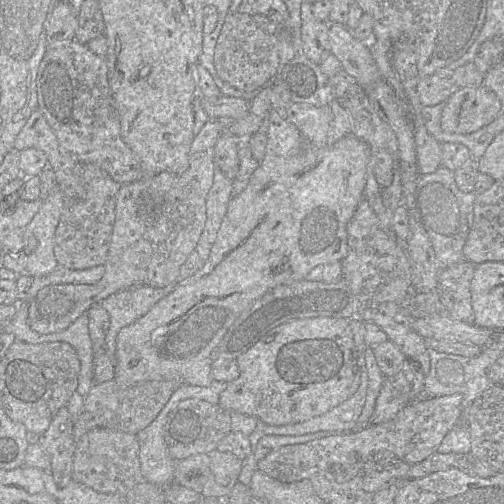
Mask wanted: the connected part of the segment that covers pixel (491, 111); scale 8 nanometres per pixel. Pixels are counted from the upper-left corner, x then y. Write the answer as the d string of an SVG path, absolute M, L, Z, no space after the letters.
M485 86L456 89L443 102L441 129L469 134L490 123L501 110L497 95Z

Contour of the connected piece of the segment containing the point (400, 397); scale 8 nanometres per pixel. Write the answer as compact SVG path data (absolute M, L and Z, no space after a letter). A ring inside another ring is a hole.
M384 378L370 424L380 424L390 421L407 404L417 399L410 400L407 395L398 391L393 386L389 378Z

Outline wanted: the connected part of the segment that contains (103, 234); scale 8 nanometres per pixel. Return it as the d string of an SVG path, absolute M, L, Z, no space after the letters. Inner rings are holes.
M92 163L82 164L86 199L68 201L61 213L54 237L54 256L58 266L67 269L88 269L105 263L115 219L116 194L120 184L103 169Z

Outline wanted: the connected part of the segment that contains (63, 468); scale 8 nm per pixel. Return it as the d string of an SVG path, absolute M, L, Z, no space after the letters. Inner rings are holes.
M66 407L61 408L48 429L39 435L38 442L48 455L50 471L55 483L65 487L72 481L72 464L75 453L73 419Z

